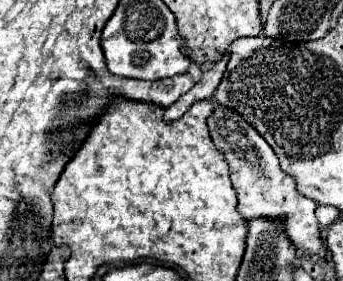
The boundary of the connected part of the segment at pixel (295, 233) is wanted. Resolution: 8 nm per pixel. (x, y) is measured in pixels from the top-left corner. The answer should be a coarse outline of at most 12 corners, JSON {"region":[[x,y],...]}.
{"region":[[216,104],[208,130],[230,166],[238,212],[284,220],[294,246],[326,256],[316,202],[270,144]]}

